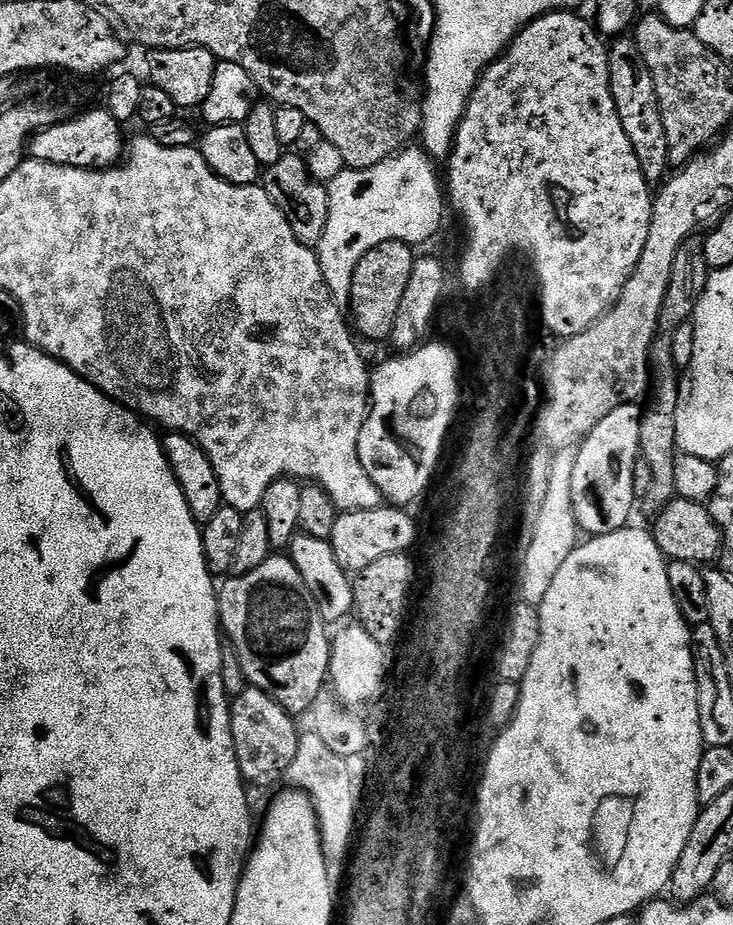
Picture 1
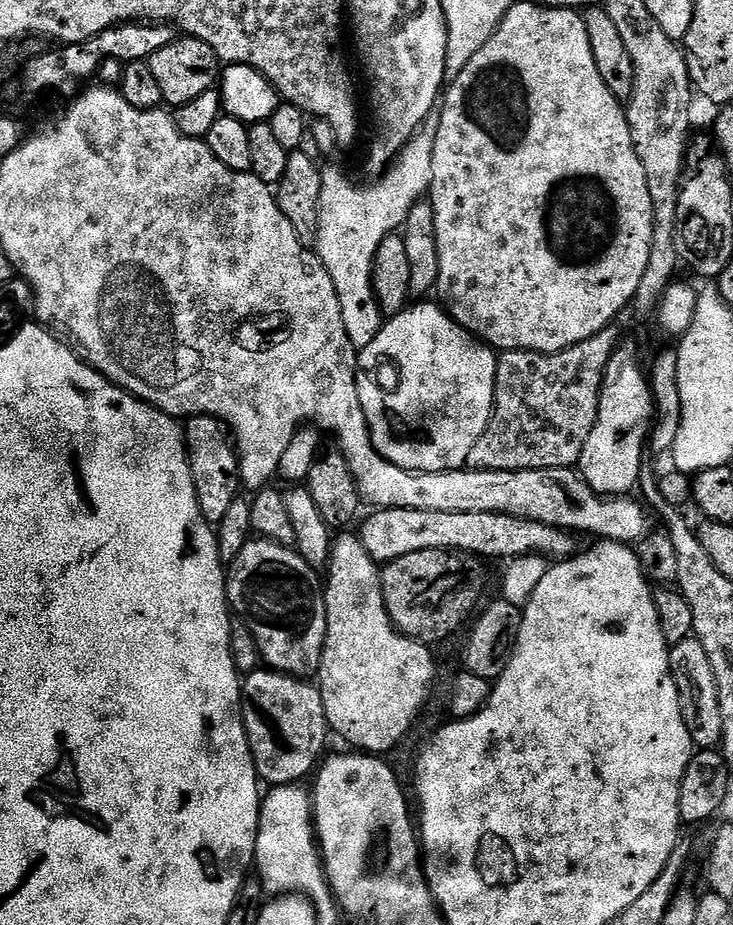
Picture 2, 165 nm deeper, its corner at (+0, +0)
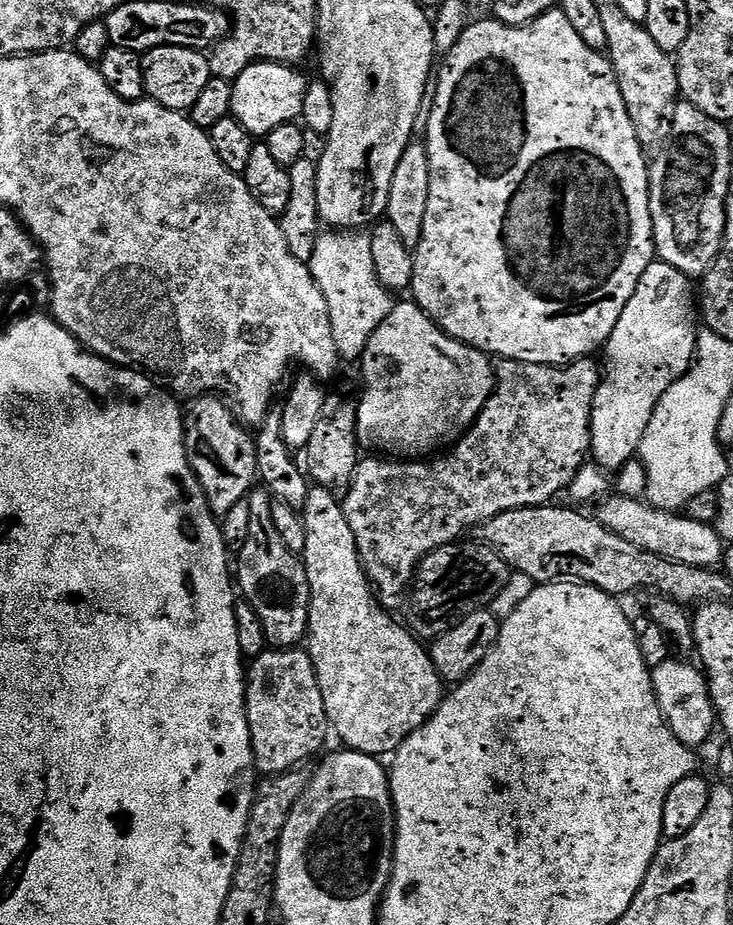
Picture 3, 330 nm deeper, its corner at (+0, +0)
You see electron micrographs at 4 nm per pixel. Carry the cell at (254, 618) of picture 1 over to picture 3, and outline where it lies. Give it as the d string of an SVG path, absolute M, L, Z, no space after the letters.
M253 490L247 500L250 502L250 534L238 549L240 561L234 564L234 580L239 595L248 600L258 618L262 618L269 645L273 649L295 648L307 637L310 618L310 582L304 561L288 549L286 542L278 538L278 530L274 530L273 497L267 491Z

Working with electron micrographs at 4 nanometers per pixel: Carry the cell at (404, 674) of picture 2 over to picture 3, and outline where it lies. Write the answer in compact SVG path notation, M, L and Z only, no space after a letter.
M311 487L302 505L302 515L306 530L306 550L302 559L310 582L306 651L322 690L331 731L340 735L345 749L384 758L387 752L388 755L396 753L404 739L418 731L437 712L446 695L446 681L438 674L429 649L392 617L393 613L380 603L368 583L364 563L358 554L357 539L346 521L339 497L328 488Z

